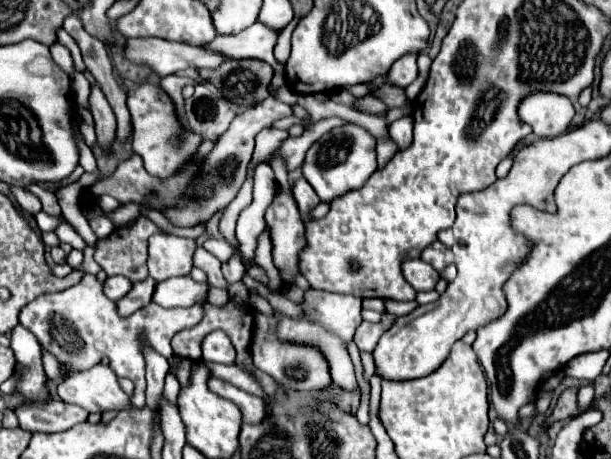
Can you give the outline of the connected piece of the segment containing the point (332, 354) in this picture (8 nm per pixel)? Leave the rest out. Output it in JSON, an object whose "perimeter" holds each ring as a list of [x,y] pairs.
{"perimeter":[[[307,290],[303,310],[305,310],[307,318],[311,318],[313,322],[283,318],[281,324],[279,324],[279,338],[299,342],[299,344],[315,344],[315,346],[319,346],[321,352],[325,354],[329,366],[331,366],[333,382],[337,386],[345,388],[345,390],[353,390],[353,386],[357,386],[355,370],[353,370],[351,358],[349,358],[343,344],[353,340],[353,334],[355,334],[357,326],[361,324],[361,298],[349,296],[349,294],[323,292],[323,290]]]}

